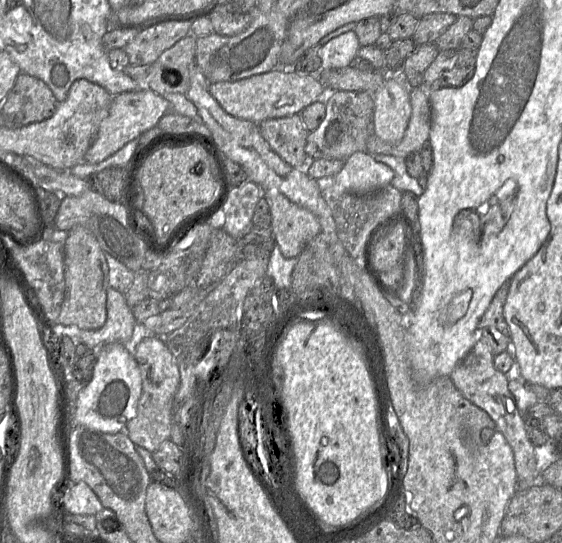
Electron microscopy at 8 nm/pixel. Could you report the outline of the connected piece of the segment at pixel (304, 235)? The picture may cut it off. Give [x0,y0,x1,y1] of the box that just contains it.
[264,188,321,258]

